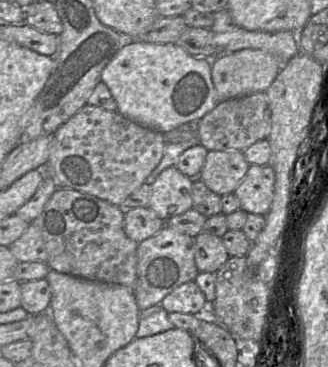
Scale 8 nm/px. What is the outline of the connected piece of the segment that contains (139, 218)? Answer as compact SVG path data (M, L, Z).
M136 207L124 211L125 234L136 243L140 243L157 234L165 221L148 207Z

